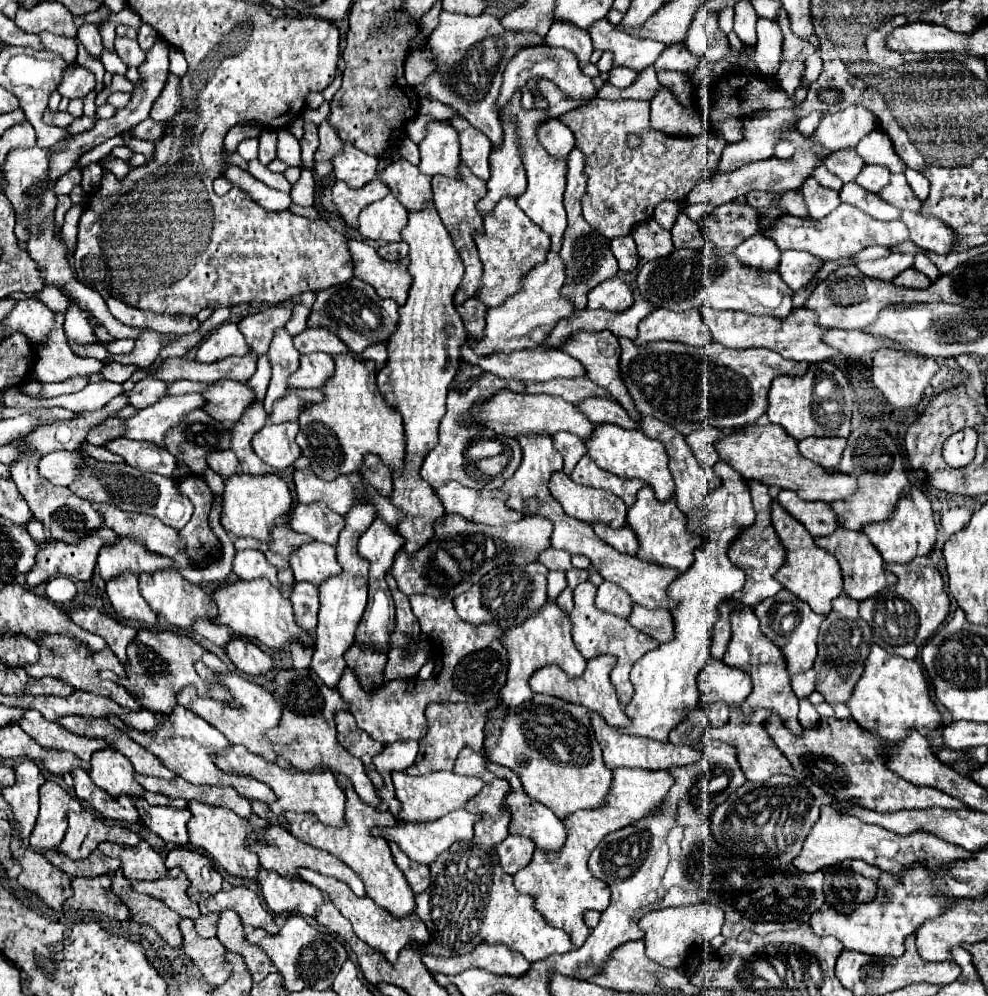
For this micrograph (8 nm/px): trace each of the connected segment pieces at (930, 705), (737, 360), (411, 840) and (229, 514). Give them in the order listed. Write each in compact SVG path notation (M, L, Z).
M879 645L869 647L869 657L861 679L855 683L849 701L845 703L851 709L853 719L867 731L877 733L883 739L901 739L907 731L915 729L921 735L941 727L941 715L935 703L929 699L929 689L921 665L915 659L899 659L887 655Z
M619 339L621 343L621 377L635 399L641 415L651 415L663 423L675 427L681 435L689 435L701 427L717 427L717 429L733 429L747 423L757 423L767 411L767 393L771 381L777 375L793 375L803 377L811 363L791 361L781 357L771 349L729 349L719 343L709 343L705 347L691 347L685 343L671 341L655 341L651 345L637 347L631 339Z
M457 809L457 811L451 811L449 815L445 815L441 819L427 821L427 823L409 823L409 821L401 823L401 821L397 821L389 829L377 829L377 827L373 827L373 835L375 837L383 837L387 841L395 841L411 861L429 865L429 863L433 863L437 859L437 855L441 855L441 851L447 851L455 841L467 841L467 839L471 839L473 825L475 825L477 819L479 819L479 815L471 815L465 809Z
M239 473L225 479L221 525L225 527L225 531L233 533L235 537L255 537L255 539L267 541L271 527L275 527L275 519L283 517L289 509L291 509L289 487L277 475Z

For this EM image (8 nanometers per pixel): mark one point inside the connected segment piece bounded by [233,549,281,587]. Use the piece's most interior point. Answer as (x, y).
(250, 564)

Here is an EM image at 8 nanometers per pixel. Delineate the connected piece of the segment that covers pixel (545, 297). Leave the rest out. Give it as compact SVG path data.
M549 251L547 261L539 263L527 273L527 277L521 281L521 289L515 295L507 297L503 305L487 309L485 315L487 325L483 337L479 341L471 341L471 337L467 337L467 345L471 345L471 349L483 357L541 345L545 335L555 327L555 323L573 313L573 303L561 297L563 283L565 283L563 261L559 259L557 253Z

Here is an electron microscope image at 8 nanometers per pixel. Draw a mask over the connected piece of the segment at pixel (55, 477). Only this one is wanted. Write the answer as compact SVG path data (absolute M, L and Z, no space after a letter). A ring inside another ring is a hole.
M55 451L47 453L39 461L39 473L49 479L55 485L69 485L75 479L79 479L83 473L81 469L85 467L83 455L77 451Z

